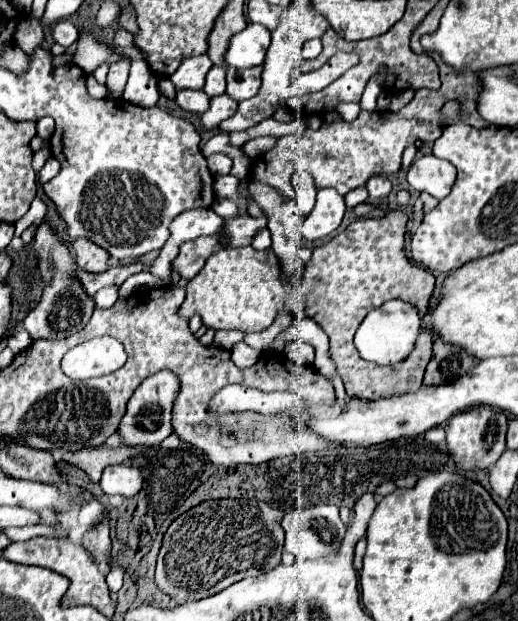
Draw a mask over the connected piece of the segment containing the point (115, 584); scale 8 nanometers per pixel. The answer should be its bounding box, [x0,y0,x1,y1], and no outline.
[108,567,124,601]

